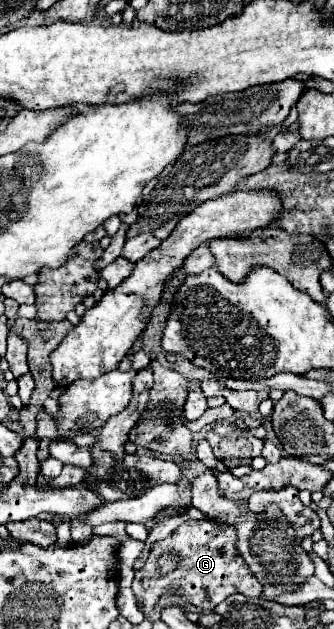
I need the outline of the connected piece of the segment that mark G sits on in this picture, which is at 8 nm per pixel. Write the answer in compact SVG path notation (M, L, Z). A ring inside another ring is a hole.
M188 521L180 525L166 539L156 541L148 553L148 559L142 569L136 571L132 591L138 599L138 607L148 613L152 611L160 599L168 595L182 595L186 603L196 605L204 611L212 611L220 601L224 601L232 593L242 593L246 597L254 597L254 575L250 573L244 559L240 559L234 545L236 533L214 521ZM162 555L176 555L176 569L164 577L156 577L156 559Z

